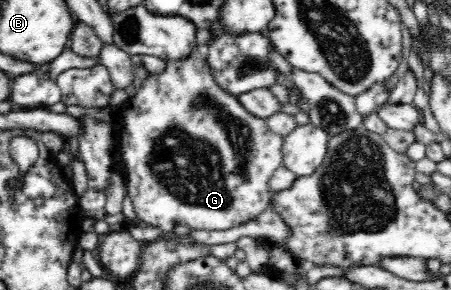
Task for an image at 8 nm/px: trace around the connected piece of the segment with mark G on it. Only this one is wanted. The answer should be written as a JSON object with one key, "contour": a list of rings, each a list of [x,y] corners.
{"contour":[[[197,43],[185,58],[167,59],[166,68],[161,73],[148,74],[142,81],[137,82],[136,94],[130,103],[121,107],[113,125],[118,131],[117,143],[114,144],[119,149],[118,170],[121,170],[121,174],[125,175],[128,196],[134,204],[134,210],[140,223],[158,227],[164,232],[173,232],[177,224],[201,231],[227,231],[256,220],[273,207],[273,193],[269,190],[269,180],[274,171],[283,165],[283,151],[281,151],[283,137],[270,130],[266,119],[256,117],[246,111],[238,100],[238,96],[230,94],[216,83],[207,57],[208,46]]]}

